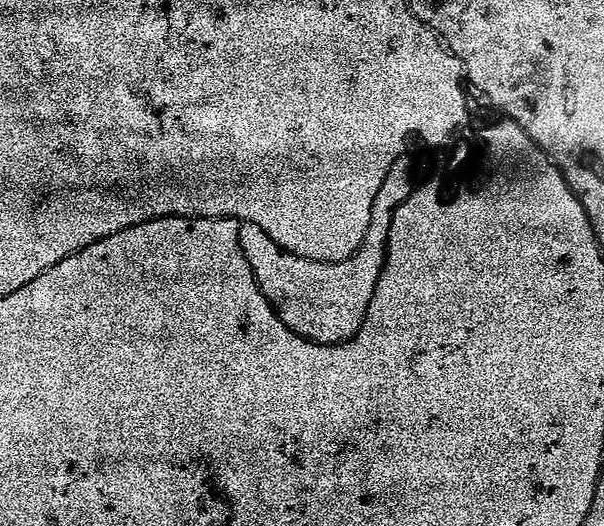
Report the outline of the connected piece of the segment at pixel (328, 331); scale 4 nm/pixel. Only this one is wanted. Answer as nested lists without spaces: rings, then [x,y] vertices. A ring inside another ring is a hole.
[[[411,156],[400,157],[390,167],[388,173],[383,174],[380,182],[380,190],[374,199],[372,208],[372,218],[370,227],[366,231],[366,239],[362,247],[350,259],[342,263],[318,263],[310,259],[302,259],[298,255],[288,253],[278,243],[274,243],[262,231],[253,225],[241,224],[240,226],[240,246],[244,252],[246,263],[250,265],[250,271],[254,273],[254,279],[262,291],[262,295],[272,305],[272,310],[287,329],[297,333],[302,339],[312,341],[315,345],[341,345],[344,341],[349,341],[357,336],[362,327],[362,323],[368,314],[370,299],[378,287],[380,272],[384,269],[384,256],[390,248],[390,223],[394,211],[403,203],[414,188],[412,181],[412,160]]]

